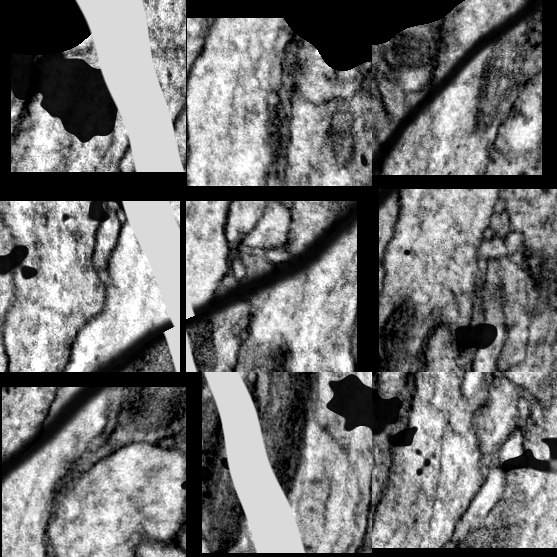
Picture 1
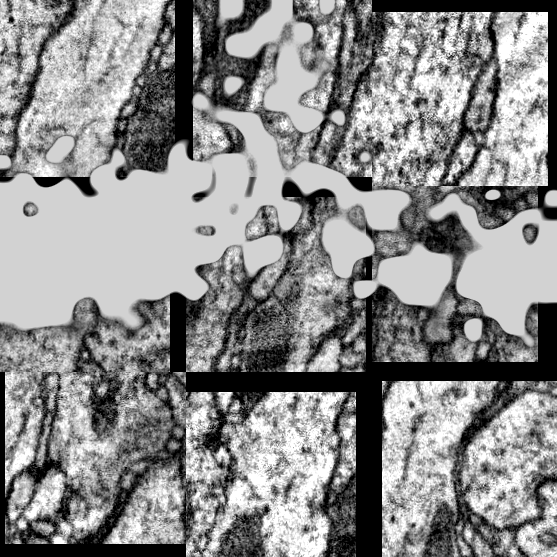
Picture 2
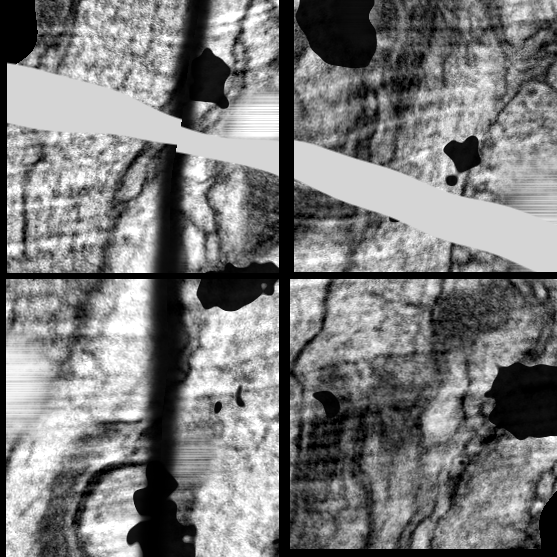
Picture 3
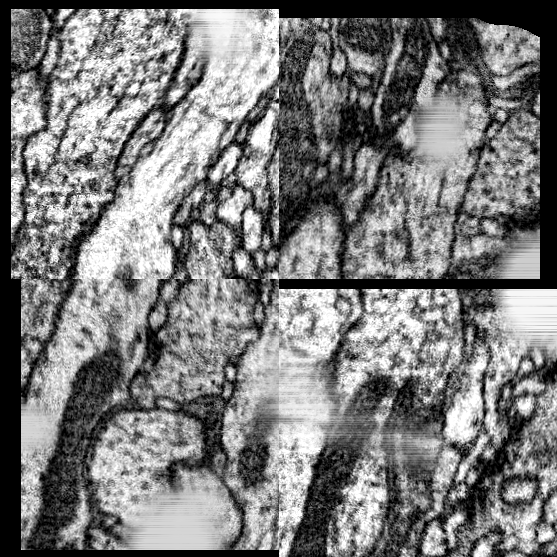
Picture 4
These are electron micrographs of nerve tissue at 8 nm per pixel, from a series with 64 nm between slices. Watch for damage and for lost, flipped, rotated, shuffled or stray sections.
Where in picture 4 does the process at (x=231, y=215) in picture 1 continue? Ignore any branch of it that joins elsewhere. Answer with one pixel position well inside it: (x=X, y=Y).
(x=228, y=161)

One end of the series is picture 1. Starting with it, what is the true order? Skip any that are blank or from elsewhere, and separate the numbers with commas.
1, 2, 3, 4

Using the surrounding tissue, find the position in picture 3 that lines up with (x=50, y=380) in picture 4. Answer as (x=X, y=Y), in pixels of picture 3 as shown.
(x=38, y=453)

